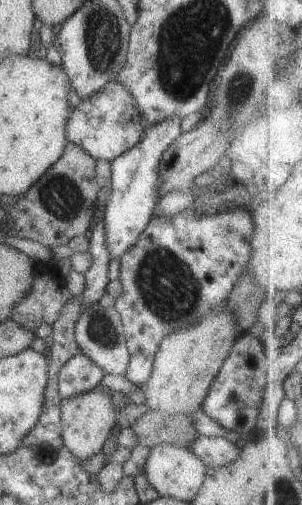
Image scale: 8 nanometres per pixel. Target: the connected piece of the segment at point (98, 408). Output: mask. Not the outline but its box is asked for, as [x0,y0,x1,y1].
[60,387,116,461]

